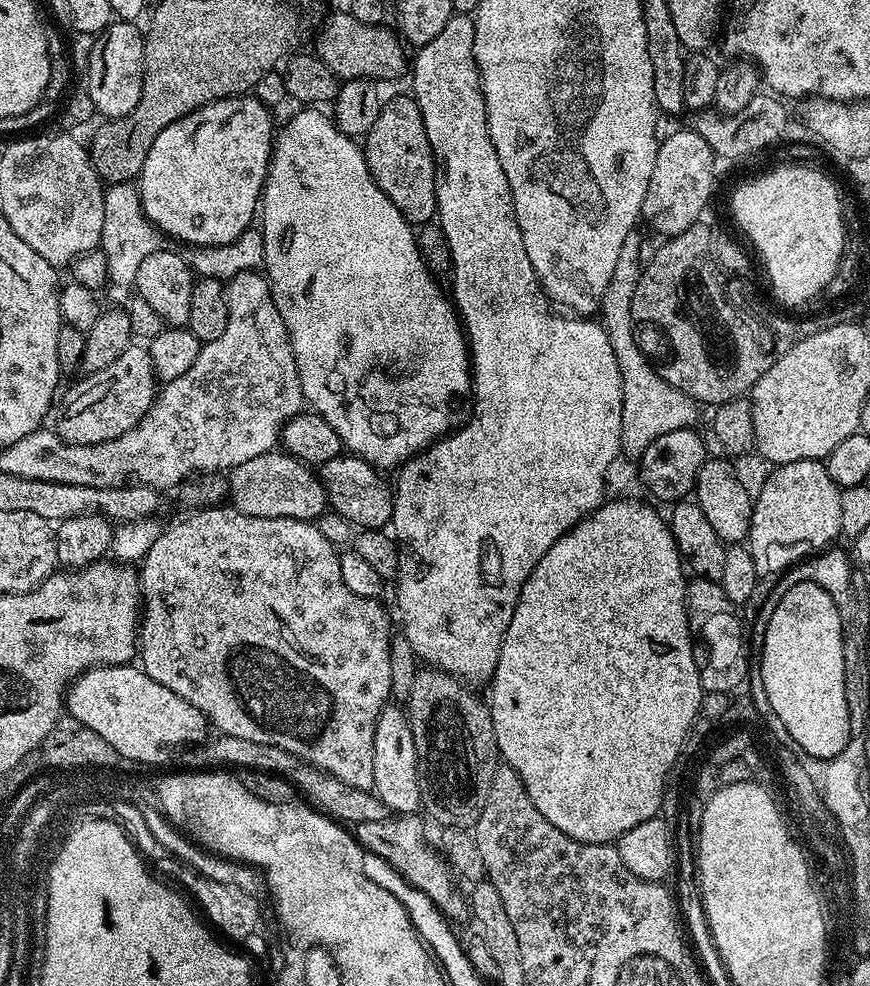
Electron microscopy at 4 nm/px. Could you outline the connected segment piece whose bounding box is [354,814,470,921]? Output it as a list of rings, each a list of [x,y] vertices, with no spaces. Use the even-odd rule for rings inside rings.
[[[410,814],[405,818],[397,819],[400,820],[397,824],[390,818],[378,822],[364,822],[355,825],[354,835],[361,849],[386,860],[405,880],[416,889],[422,890],[445,916],[453,921],[467,921],[470,916],[469,901],[458,890],[449,863],[435,850],[434,846],[432,848],[428,844],[424,826],[418,819],[420,818]]]

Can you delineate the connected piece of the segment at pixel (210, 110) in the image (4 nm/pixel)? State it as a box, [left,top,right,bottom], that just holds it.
[138,95,274,248]

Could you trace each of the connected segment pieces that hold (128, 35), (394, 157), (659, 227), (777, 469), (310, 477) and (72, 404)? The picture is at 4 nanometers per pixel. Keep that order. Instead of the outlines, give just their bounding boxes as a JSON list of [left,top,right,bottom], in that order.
[[86,22,144,120],[362,95,438,226],[640,130,716,238],[746,460,842,578],[226,450,328,522],[54,346,158,444]]

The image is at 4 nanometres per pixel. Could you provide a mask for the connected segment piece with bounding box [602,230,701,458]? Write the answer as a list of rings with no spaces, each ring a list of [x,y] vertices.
[[[633,230],[626,234],[626,242],[618,253],[618,262],[614,265],[610,286],[606,286],[602,305],[602,323],[610,338],[610,346],[614,350],[614,358],[618,360],[618,370],[622,378],[620,451],[625,457],[628,455],[632,458],[641,456],[646,446],[654,442],[654,438],[662,438],[662,434],[670,434],[670,430],[692,428],[701,412],[696,401],[682,394],[682,390],[670,386],[670,382],[666,382],[664,375],[655,368],[657,365],[640,348],[638,328],[632,319],[632,303],[642,271],[638,258],[641,243],[639,231]]]

